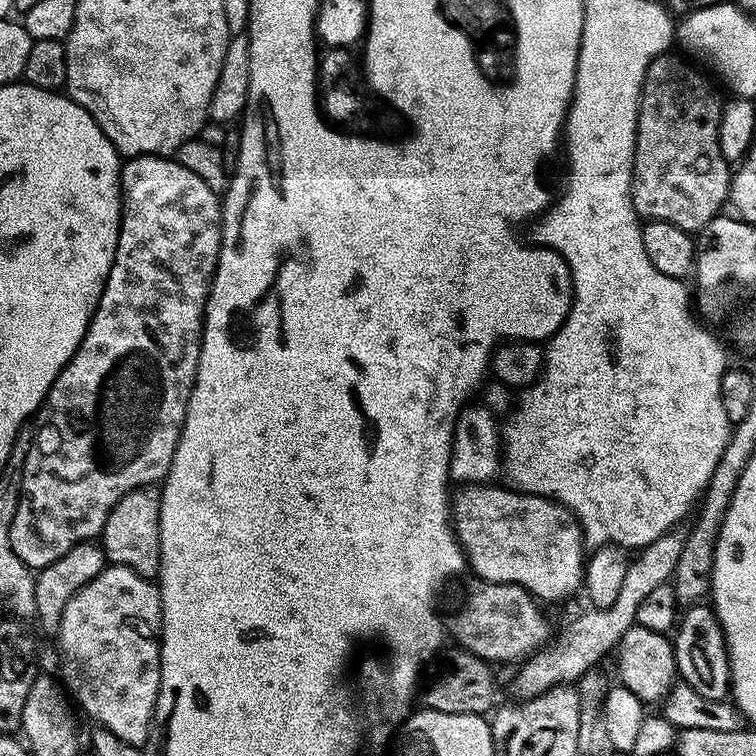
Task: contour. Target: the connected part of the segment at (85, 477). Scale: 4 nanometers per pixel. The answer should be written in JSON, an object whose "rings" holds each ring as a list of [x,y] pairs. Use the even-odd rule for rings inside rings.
{"rings":[[[134,156],[123,161],[120,169],[120,191],[122,193],[122,215],[120,218],[120,237],[116,247],[116,257],[104,283],[104,292],[100,304],[88,322],[88,332],[82,338],[72,360],[58,374],[52,383],[52,389],[38,409],[40,429],[36,437],[31,437],[28,453],[22,465],[24,473],[18,476],[20,500],[17,512],[10,526],[10,542],[14,554],[21,559],[28,569],[39,570],[50,566],[54,558],[62,558],[70,546],[78,546],[84,540],[95,541],[104,531],[106,520],[118,501],[124,496],[149,486],[156,486],[167,476],[172,459],[176,453],[176,444],[180,440],[180,431],[184,428],[184,419],[188,413],[188,401],[192,398],[192,389],[196,387],[196,371],[200,365],[200,342],[204,338],[204,313],[208,307],[208,294],[212,291],[212,278],[216,274],[216,264],[220,261],[220,243],[224,234],[224,210],[222,200],[206,182],[193,170],[179,164],[175,158],[167,156]]]}

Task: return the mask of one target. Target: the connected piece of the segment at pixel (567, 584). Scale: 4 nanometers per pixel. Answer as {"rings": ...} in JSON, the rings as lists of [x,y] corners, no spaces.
{"rings":[[[469,484],[459,489],[460,493],[455,493],[452,500],[450,511],[452,513],[452,524],[455,530],[456,539],[461,544],[465,551],[465,557],[469,569],[474,570],[479,581],[487,584],[512,584],[522,585],[527,592],[531,593],[539,601],[558,602],[574,595],[578,590],[583,589],[585,583],[585,567],[586,567],[586,552],[584,547],[586,541],[581,530],[580,523],[576,521],[576,517],[563,504],[558,504],[554,500],[546,499],[545,496],[529,496],[527,492],[513,490],[508,488],[492,488],[496,486],[487,486],[485,484]]]}

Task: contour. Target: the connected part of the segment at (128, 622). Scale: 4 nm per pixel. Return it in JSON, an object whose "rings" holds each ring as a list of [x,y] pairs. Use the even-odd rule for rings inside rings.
{"rings":[[[105,567],[66,606],[58,633],[60,640],[60,678],[73,701],[94,720],[96,724],[127,744],[141,747],[147,743],[151,732],[152,713],[159,696],[159,626],[160,590],[151,579],[134,574],[129,568]],[[100,624],[109,624],[106,634]]]}

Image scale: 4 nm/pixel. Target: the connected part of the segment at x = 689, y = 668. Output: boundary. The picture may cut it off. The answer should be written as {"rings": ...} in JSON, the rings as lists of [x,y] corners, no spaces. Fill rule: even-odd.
{"rings":[[[698,602],[688,610],[685,616],[683,614],[674,632],[679,679],[702,698],[728,700],[732,686],[732,667],[728,661],[728,643],[720,619],[716,616],[716,609],[707,603]]]}

